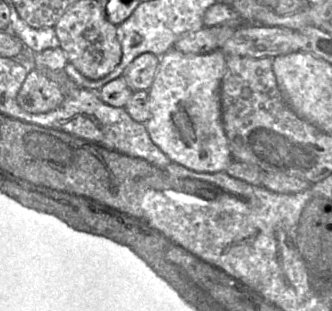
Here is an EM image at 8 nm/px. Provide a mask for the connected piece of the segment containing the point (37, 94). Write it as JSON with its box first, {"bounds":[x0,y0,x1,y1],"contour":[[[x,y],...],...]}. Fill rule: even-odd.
{"bounds":[17,67,64,113],"contour":[[[30,67],[18,91],[17,102],[27,112],[46,113],[59,107],[64,97],[57,83]]]}

